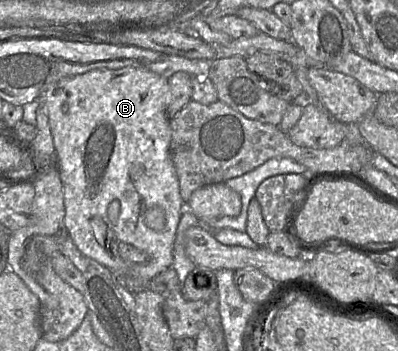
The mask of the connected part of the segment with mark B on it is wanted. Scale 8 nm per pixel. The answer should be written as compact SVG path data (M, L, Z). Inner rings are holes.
M144 67L93 69L82 74L65 77L51 85L45 92L45 103L56 151L56 165L63 185L64 221L69 237L81 253L96 260L111 272L115 272L120 277L124 288L133 294L148 289L149 281L152 278L171 267L178 225L186 210L185 201L180 195L179 181L171 155L171 119L167 114L169 98L169 79Z

